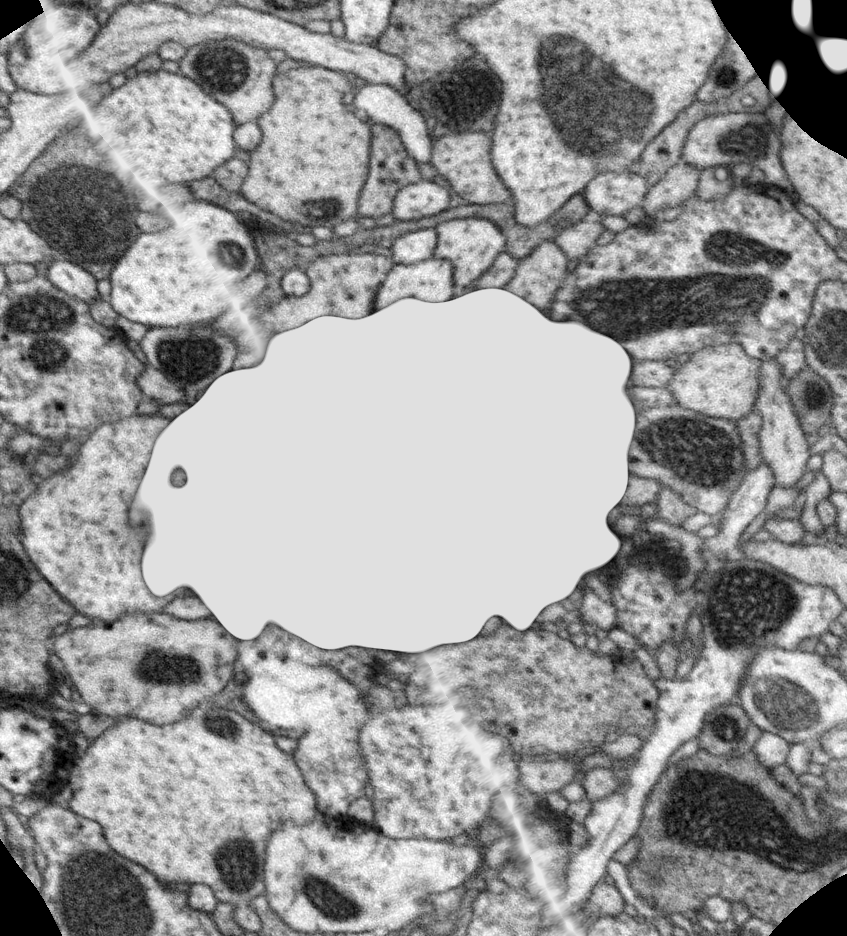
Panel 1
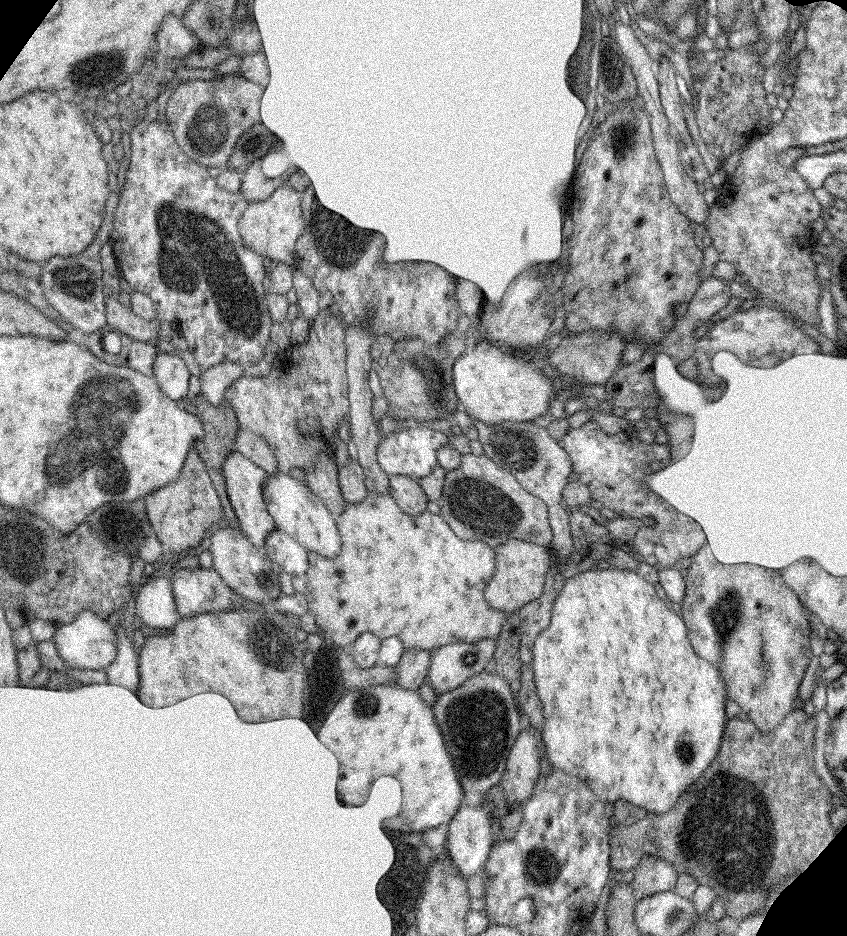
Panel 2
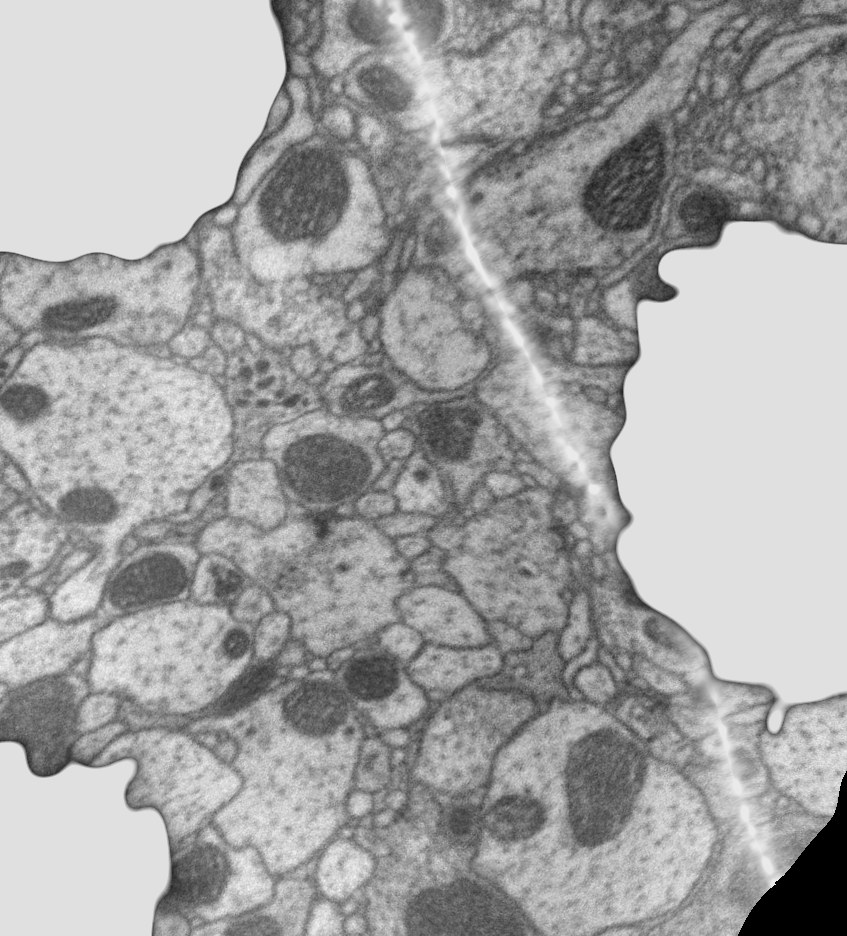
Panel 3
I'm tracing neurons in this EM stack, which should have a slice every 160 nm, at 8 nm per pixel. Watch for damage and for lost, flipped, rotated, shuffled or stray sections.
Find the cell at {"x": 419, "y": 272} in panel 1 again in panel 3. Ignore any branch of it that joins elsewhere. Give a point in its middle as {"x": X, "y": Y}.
{"x": 443, "y": 615}

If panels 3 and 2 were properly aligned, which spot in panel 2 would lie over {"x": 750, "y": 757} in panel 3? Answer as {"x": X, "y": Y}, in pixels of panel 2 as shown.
{"x": 68, "y": 264}

